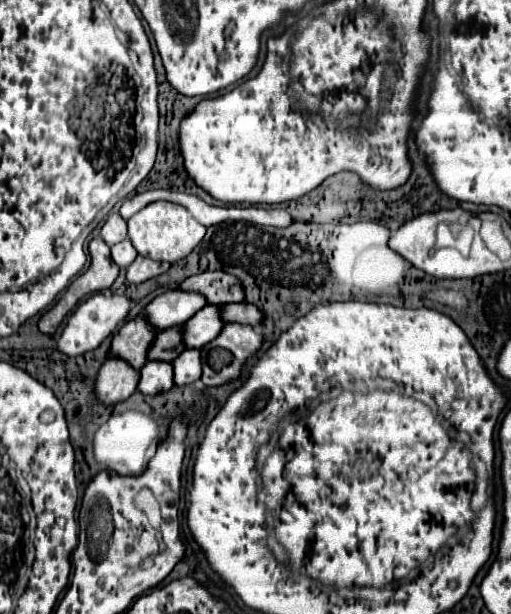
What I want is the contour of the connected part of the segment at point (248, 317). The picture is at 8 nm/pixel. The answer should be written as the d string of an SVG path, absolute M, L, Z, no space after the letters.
M227 303L221 307L221 317L225 323L245 323L245 325L257 325L261 319L259 309L249 303Z

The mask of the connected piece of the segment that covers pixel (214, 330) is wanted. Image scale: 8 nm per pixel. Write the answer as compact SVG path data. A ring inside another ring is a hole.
M205 305L195 317L185 321L183 329L183 343L187 349L201 349L205 343L215 339L219 331L223 329L223 321L219 317L219 307L215 305Z

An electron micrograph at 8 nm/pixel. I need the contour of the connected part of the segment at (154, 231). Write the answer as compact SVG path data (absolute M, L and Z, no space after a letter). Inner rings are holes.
M169 201L149 203L145 209L135 213L127 221L127 225L129 225L129 241L133 243L133 247L141 257L167 263L177 263L183 257L187 257L205 235L205 227L185 207Z

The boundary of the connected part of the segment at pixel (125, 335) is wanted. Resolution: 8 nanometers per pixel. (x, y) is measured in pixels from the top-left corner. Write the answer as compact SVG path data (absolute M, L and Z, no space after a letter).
M141 315L131 321L125 321L123 327L113 335L107 357L121 357L131 363L133 369L141 369L147 363L147 349L153 337L153 327Z

